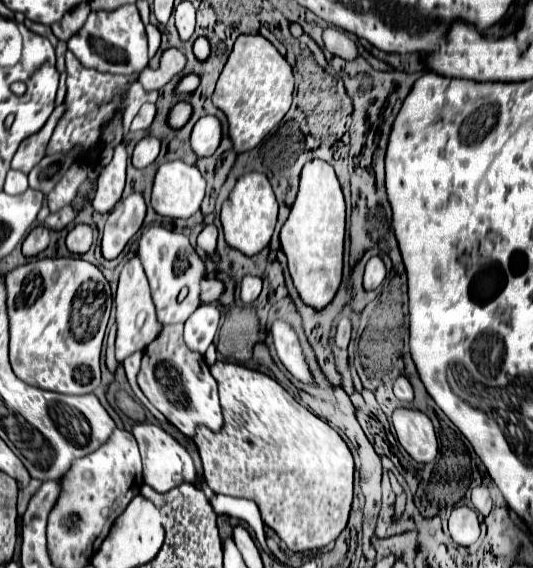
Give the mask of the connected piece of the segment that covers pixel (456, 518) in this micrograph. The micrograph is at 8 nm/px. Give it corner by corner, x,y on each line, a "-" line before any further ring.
455,507
449,517
449,533
461,547
469,547
479,537
479,515
471,507

